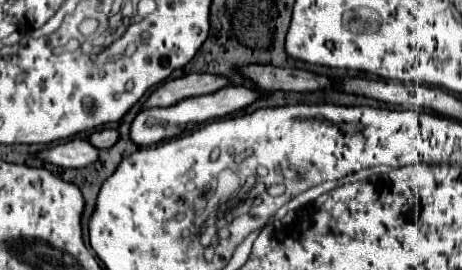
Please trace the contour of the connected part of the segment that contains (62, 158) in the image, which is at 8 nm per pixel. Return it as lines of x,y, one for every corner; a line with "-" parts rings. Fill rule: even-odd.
71,139
57,147
39,153
41,159
59,167
87,167
99,157
99,149
89,145
87,139

